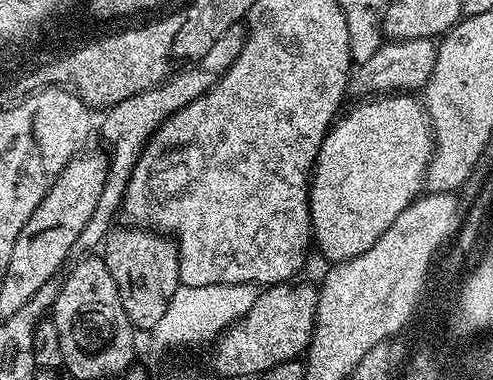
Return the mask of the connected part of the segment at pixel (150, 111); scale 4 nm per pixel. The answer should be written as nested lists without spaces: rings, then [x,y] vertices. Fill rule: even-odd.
[[[241,23],[227,27],[227,31],[223,31],[223,35],[215,39],[215,47],[211,47],[211,51],[207,51],[207,55],[203,55],[201,61],[177,70],[172,77],[165,78],[160,85],[154,85],[152,89],[143,91],[139,95],[131,95],[131,99],[123,99],[118,105],[108,106],[104,110],[105,118],[99,121],[99,133],[101,129],[102,139],[109,144],[109,149],[107,148],[109,166],[103,182],[103,191],[96,201],[95,211],[92,212],[91,219],[84,224],[83,231],[72,247],[71,253],[74,258],[80,259],[92,254],[96,250],[93,248],[96,245],[98,248],[109,236],[115,225],[113,220],[118,220],[131,171],[135,169],[141,148],[148,143],[149,136],[175,111],[187,107],[187,103],[199,99],[204,93],[213,89],[217,80],[235,63],[239,51],[243,49],[246,32],[246,26]]]

